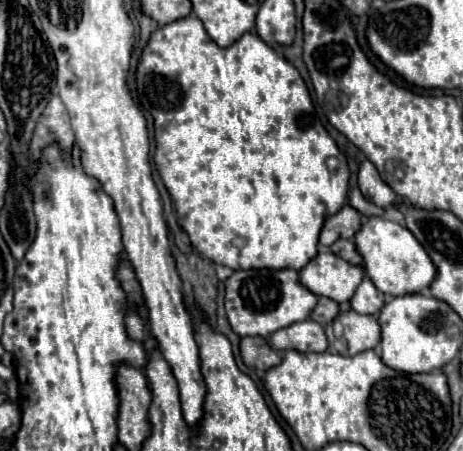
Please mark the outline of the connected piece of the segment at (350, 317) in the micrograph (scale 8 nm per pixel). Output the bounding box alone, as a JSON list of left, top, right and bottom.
[337,311,381,355]

